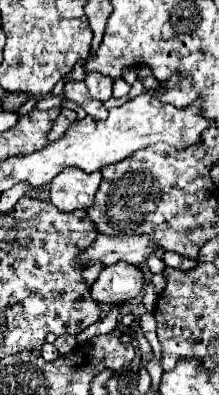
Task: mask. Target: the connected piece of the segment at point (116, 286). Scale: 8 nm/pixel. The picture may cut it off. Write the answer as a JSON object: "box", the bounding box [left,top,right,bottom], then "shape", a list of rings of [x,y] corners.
{"box":[91,263,143,303],"shape":[[[115,263],[105,267],[91,285],[91,295],[99,303],[125,303],[143,291],[143,269],[131,263]]]}

